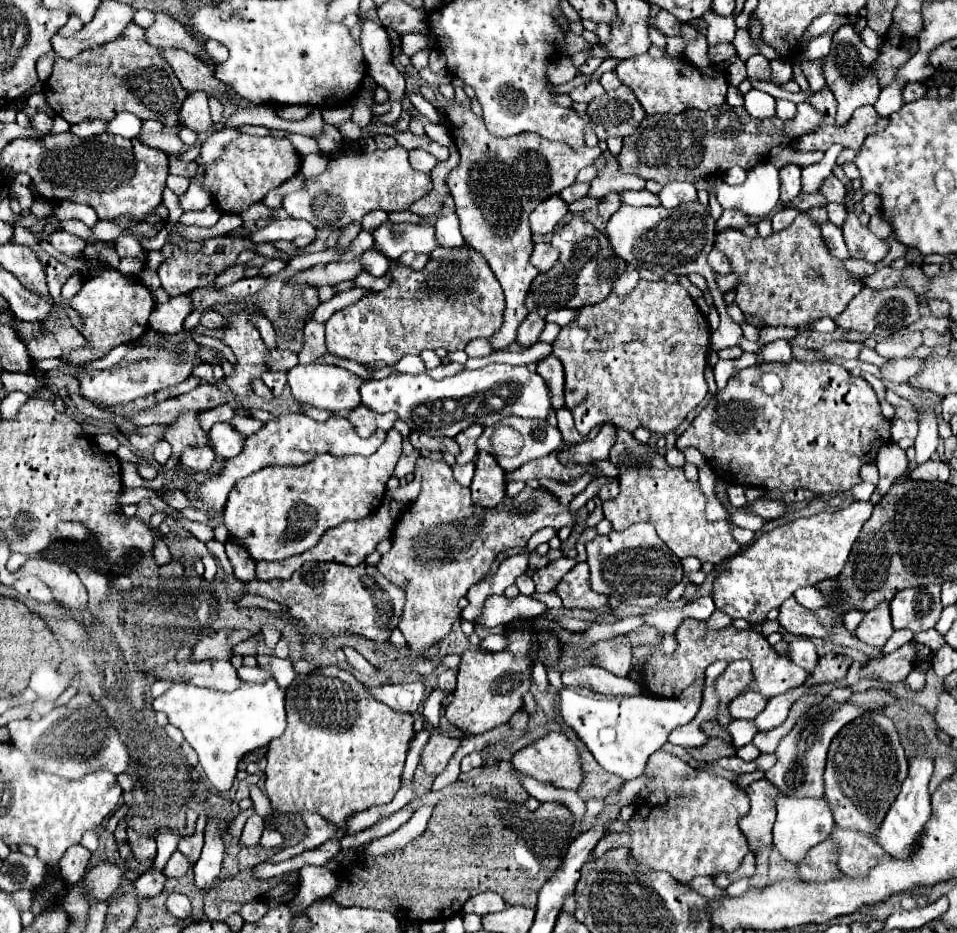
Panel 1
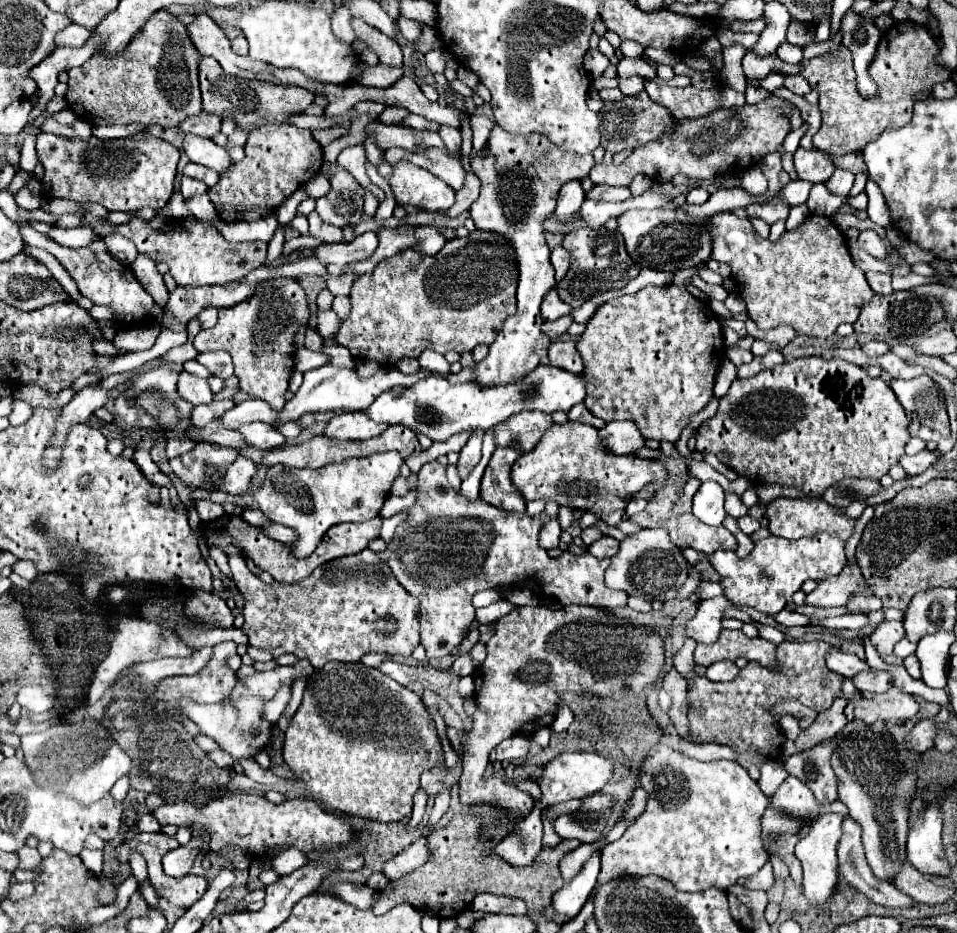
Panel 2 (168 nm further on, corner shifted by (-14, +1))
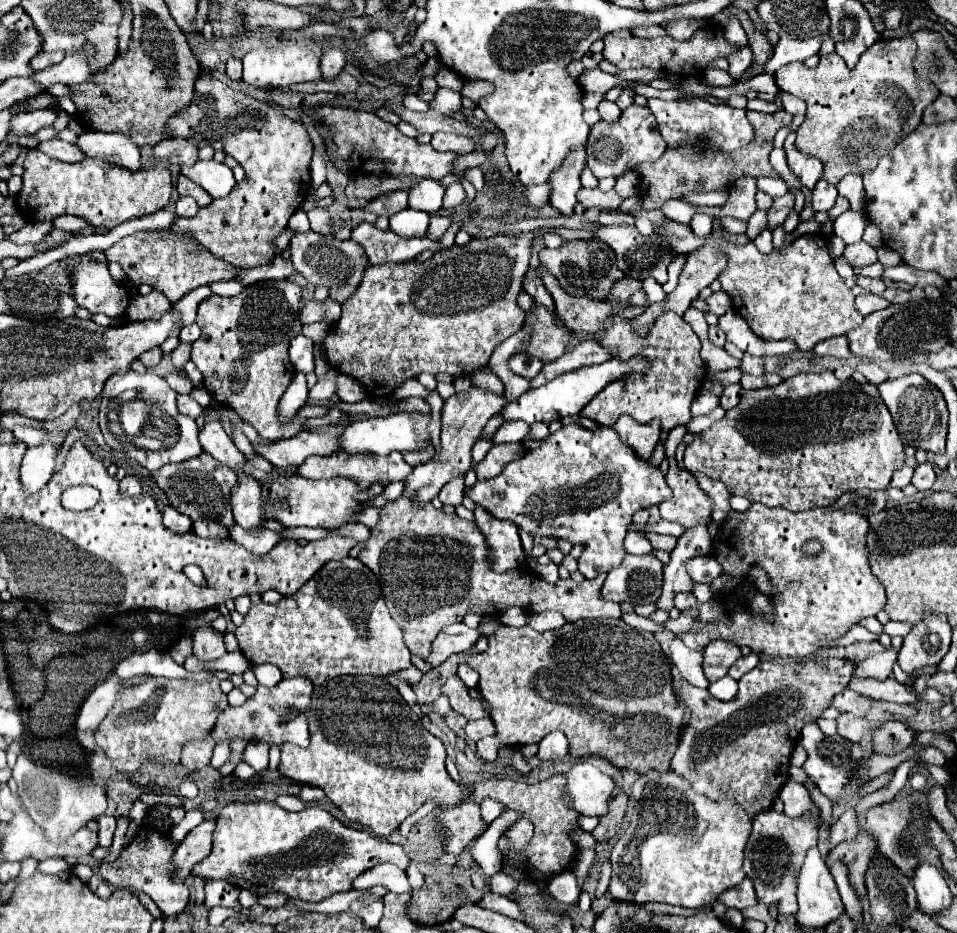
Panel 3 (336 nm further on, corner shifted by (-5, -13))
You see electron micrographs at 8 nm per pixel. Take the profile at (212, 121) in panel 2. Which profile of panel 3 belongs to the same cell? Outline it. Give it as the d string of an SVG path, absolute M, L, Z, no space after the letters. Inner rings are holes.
M165 138L153 148L153 156L171 164L195 164L199 148L187 138Z

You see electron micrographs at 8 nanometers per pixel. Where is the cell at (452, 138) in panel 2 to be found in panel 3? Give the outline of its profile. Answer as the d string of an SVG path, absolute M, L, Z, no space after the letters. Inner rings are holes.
M437 132L437 134L433 134L431 146L437 152L453 152L457 156L469 154L475 148L475 144L473 144L471 138L459 136L459 134L449 134L449 132Z

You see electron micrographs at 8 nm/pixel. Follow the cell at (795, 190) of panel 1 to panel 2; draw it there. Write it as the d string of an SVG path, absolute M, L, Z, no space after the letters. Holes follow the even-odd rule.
M798 148L794 152L794 166L798 170L800 180L806 182L826 182L832 172L834 172L834 164L830 154L822 152L822 150L806 150L806 148Z

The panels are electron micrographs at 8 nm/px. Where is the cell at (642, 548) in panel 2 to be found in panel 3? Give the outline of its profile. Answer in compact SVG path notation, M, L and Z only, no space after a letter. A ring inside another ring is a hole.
M627 554L621 566L613 568L607 574L607 580L601 588L601 598L611 602L629 602L651 604L661 596L663 586L663 564L653 556L633 556Z

